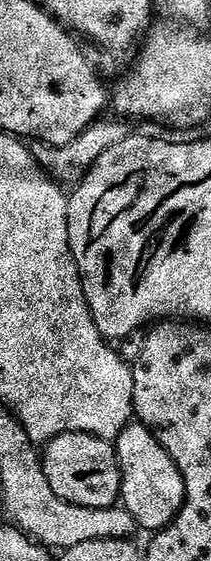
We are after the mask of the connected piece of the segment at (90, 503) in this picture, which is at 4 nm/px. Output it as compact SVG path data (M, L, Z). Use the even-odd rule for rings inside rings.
M80 432L61 434L42 449L41 459L45 478L49 478L49 486L53 486L57 498L86 508L113 508L120 503L123 483L112 441Z

